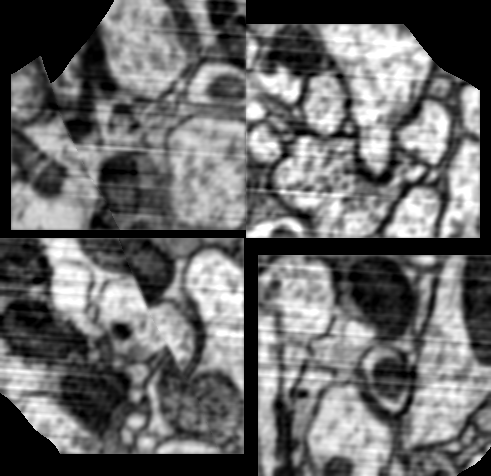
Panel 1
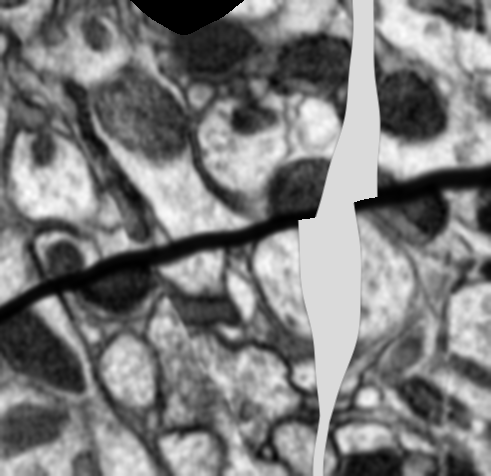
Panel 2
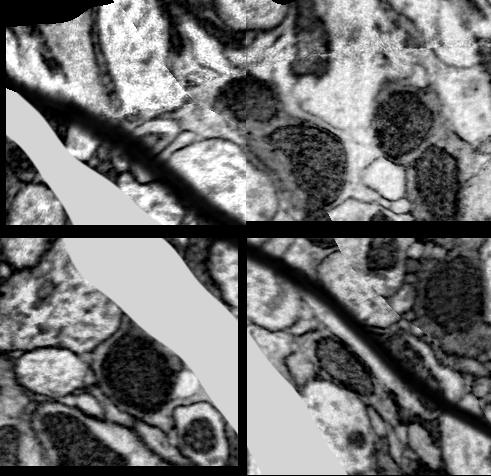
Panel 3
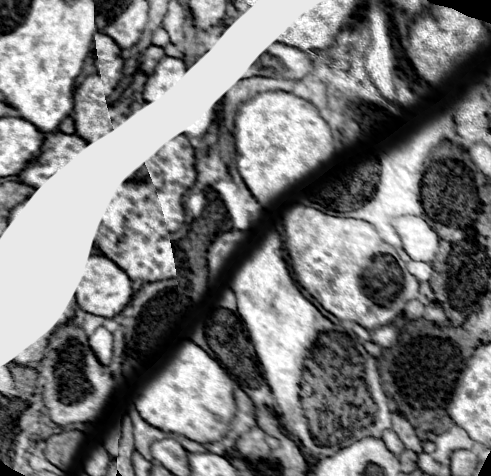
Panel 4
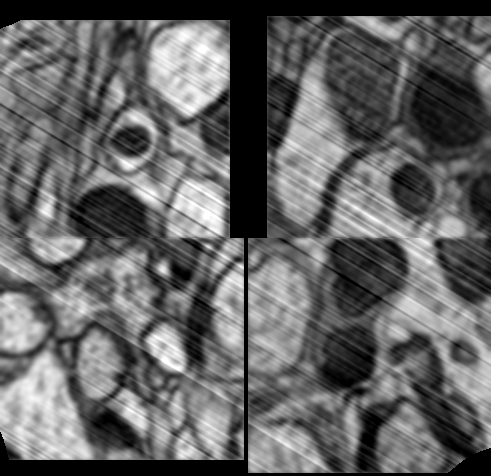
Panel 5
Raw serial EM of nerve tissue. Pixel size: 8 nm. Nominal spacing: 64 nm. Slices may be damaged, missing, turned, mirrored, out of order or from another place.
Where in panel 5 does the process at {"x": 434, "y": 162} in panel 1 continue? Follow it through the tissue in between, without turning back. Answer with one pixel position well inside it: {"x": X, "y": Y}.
{"x": 25, "y": 323}

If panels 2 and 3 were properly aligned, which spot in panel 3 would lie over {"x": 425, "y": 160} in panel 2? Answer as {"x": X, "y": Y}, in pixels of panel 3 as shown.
{"x": 353, "y": 104}

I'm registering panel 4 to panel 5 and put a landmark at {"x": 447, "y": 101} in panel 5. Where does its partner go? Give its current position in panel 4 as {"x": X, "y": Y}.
{"x": 426, "y": 380}

